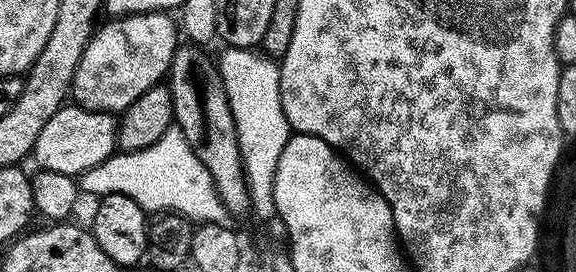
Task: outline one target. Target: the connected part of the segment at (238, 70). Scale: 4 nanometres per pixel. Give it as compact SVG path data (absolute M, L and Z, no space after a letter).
M227 48L224 53L223 57L218 57L217 63L237 126L243 169L250 181L272 181L281 150L285 150L285 142L293 135L281 106L279 64L272 57L255 50Z

